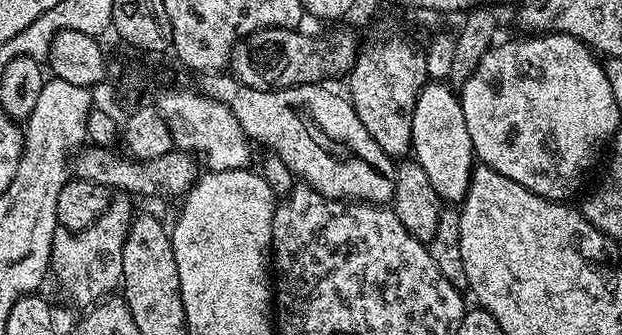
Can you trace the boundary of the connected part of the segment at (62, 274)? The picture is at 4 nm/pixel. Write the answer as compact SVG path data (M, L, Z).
M128 194L113 195L108 201L108 209L81 232L69 232L66 228L57 227L52 236L50 272L53 277L56 275L60 292L70 303L95 305L121 283L122 246L126 242L134 215L132 200L133 197Z

